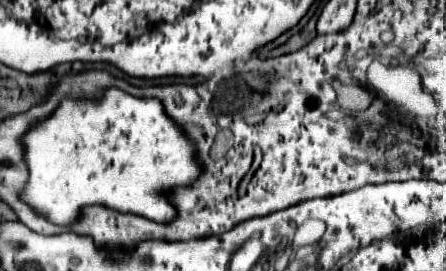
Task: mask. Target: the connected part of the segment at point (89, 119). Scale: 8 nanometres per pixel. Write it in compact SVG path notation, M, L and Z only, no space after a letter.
M116 87L108 88L99 103L75 103L71 99L65 99L47 121L35 123L27 131L27 135L23 137L23 145L25 161L29 167L29 183L23 191L23 199L36 213L47 217L48 221L56 225L73 223L79 217L81 207L93 203L107 205L119 213L133 213L157 223L167 223L177 213L169 205L165 191L177 185L189 185L201 173L193 143L165 115L161 101L137 99Z

